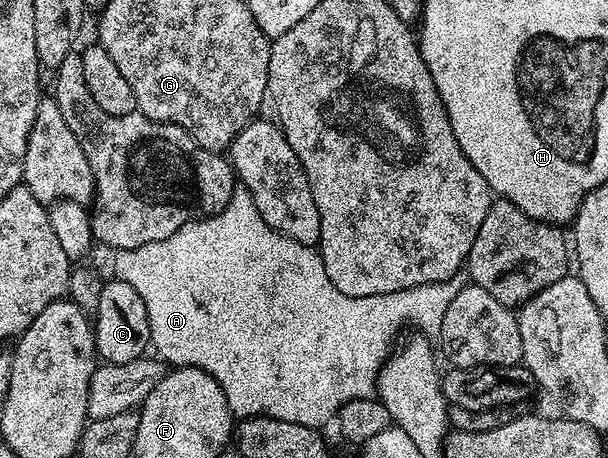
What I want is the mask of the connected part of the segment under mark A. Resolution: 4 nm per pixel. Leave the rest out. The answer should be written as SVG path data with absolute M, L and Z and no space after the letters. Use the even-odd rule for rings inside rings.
M243 187L232 190L230 203L226 203L224 209L211 215L201 216L199 219L187 221L182 228L174 231L174 235L170 235L170 239L162 239L158 243L146 243L137 249L121 249L115 254L115 257L115 276L119 280L130 283L130 287L134 287L134 291L138 291L138 295L142 295L142 303L146 303L146 315L150 319L151 348L157 349L155 352L169 366L191 367L209 373L222 387L233 418L269 417L270 419L282 419L286 423L298 423L315 430L319 430L320 425L326 424L331 417L333 420L346 403L375 394L376 377L380 374L380 366L388 360L393 352L394 346L397 344L396 336L403 331L407 321L412 325L417 325L420 328L417 330L421 334L439 334L446 309L453 302L454 297L470 284L467 272L461 271L450 279L410 287L406 291L397 293L374 295L373 297L342 295L342 291L338 291L338 287L334 287L334 283L330 283L330 275L326 275L326 267L322 263L319 252L313 246L294 243L294 239L286 239L286 235L282 235L268 226L266 219L262 219L262 215L258 215L258 207L254 207L254 199L250 195L250 191Z

